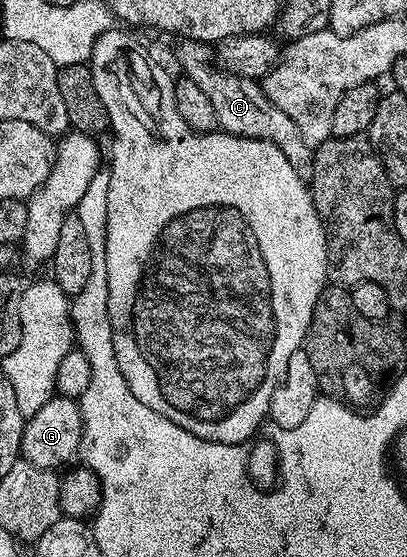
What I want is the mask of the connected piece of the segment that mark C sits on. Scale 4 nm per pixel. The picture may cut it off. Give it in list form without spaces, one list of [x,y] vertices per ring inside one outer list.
[[[180,40],[179,44],[179,65],[182,76],[193,79],[205,95],[209,95],[209,103],[213,103],[213,111],[217,115],[219,129],[225,133],[231,133],[234,137],[248,137],[249,139],[261,139],[273,143],[289,159],[293,171],[301,180],[310,182],[313,175],[313,159],[315,154],[312,146],[301,139],[301,131],[281,107],[277,107],[265,95],[262,84],[256,78],[242,77],[228,73],[213,60],[213,49],[210,44],[202,41]]]

